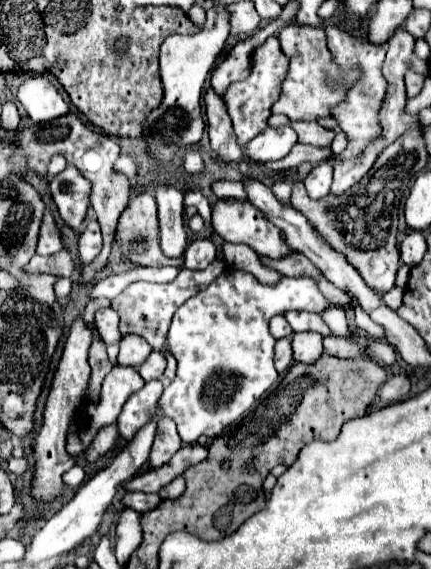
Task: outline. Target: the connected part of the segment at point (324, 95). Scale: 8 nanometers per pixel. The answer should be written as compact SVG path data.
M298 25L282 27L280 45L290 59L290 67L286 79L282 81L280 97L272 105L272 113L282 113L290 121L316 121L318 117L330 117L330 111L344 101L348 89L362 77L360 69L350 69L348 75L344 75L344 71L332 59L332 53L326 45L326 33L322 29Z

